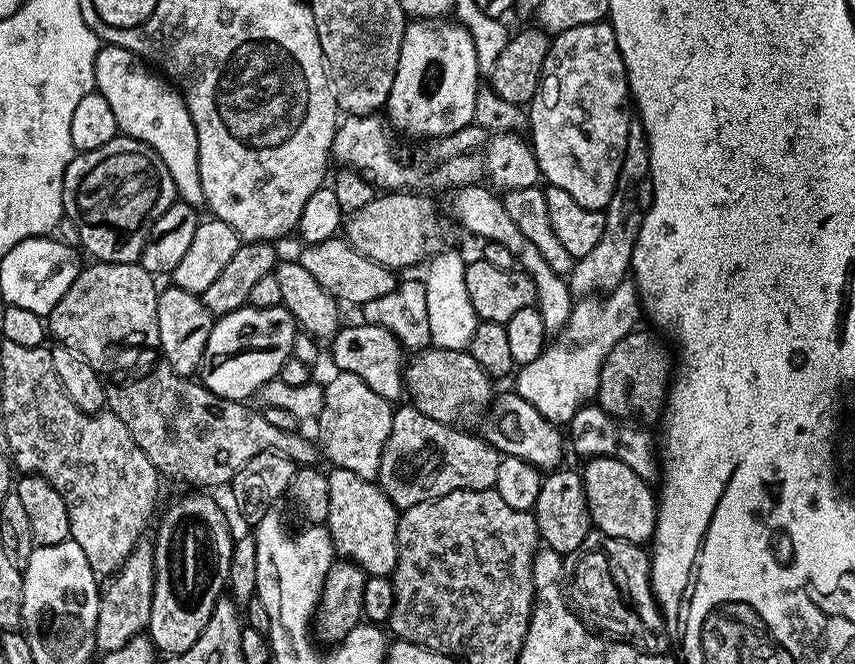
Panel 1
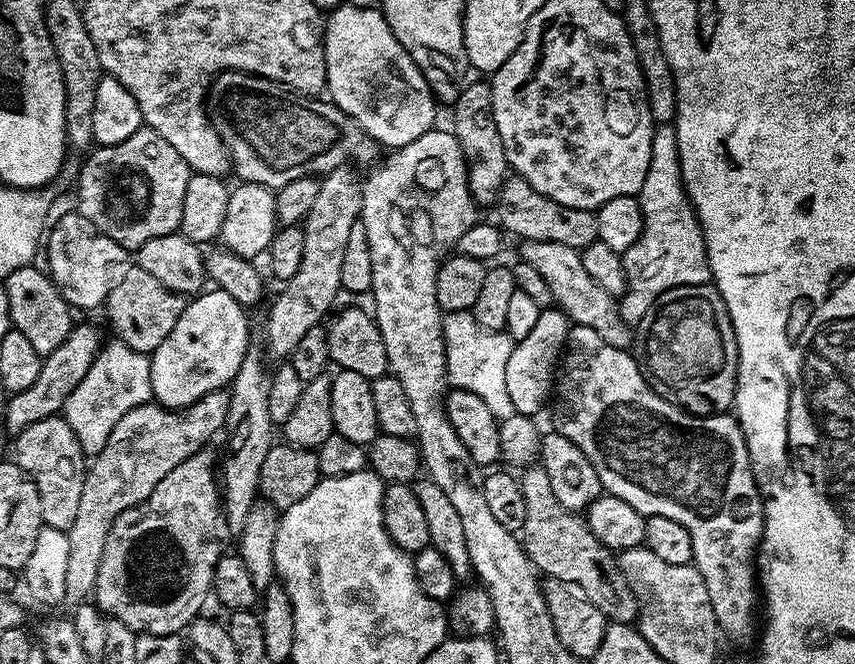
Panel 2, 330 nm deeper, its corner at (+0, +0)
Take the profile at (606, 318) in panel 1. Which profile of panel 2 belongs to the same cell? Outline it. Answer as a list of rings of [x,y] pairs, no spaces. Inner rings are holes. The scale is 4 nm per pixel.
[[[672,124],[659,125],[652,133],[650,166],[646,166],[646,182],[638,193],[642,210],[642,234],[630,250],[622,253],[626,270],[626,290],[619,297],[622,322],[638,326],[667,288],[683,284],[707,284],[712,279],[706,242],[696,221],[696,212],[684,189],[676,130]]]

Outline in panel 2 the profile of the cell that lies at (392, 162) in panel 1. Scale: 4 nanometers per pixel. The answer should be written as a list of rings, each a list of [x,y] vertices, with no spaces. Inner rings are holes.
[[[221,72],[209,87],[206,109],[231,161],[231,171],[237,172],[241,181],[275,190],[286,186],[286,182],[294,182],[294,178],[319,177],[342,167],[346,164],[344,156],[349,156],[353,165],[370,163],[378,151],[376,141],[371,140],[338,105],[320,99],[324,98],[297,94],[275,80],[265,80],[251,72]]]

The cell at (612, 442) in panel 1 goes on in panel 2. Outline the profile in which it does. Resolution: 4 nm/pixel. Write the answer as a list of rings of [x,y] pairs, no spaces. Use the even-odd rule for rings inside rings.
[[[572,324],[568,329],[568,343],[558,365],[558,375],[554,381],[554,399],[550,404],[550,412],[551,408],[551,427],[555,431],[561,432],[566,438],[570,438],[570,442],[574,442],[574,446],[578,446],[578,450],[582,450],[582,454],[586,454],[586,458],[590,458],[600,479],[601,489],[607,495],[622,498],[622,502],[630,502],[630,506],[634,506],[634,510],[638,510],[646,518],[649,516],[674,518],[674,522],[678,522],[678,526],[686,526],[692,543],[692,564],[704,575],[706,590],[710,590],[710,606],[714,606],[716,622],[721,633],[727,639],[729,636],[730,639],[737,640],[740,644],[750,643],[752,635],[754,635],[754,640],[758,632],[757,625],[756,628],[752,625],[755,620],[756,623],[758,620],[758,568],[754,563],[754,557],[757,555],[760,539],[764,533],[764,500],[760,497],[760,488],[756,485],[756,479],[752,473],[748,447],[740,429],[740,421],[736,419],[735,415],[694,416],[692,413],[684,411],[683,408],[666,402],[666,398],[662,398],[646,382],[640,365],[631,351],[610,346],[610,342],[602,342],[602,338],[598,338],[598,334],[594,334],[594,330],[590,330],[590,326],[581,324]]]

